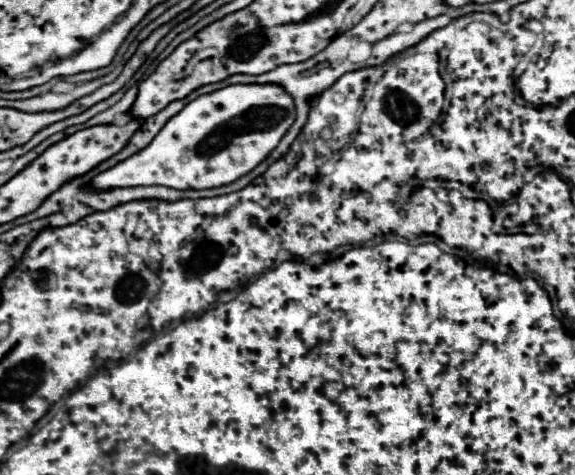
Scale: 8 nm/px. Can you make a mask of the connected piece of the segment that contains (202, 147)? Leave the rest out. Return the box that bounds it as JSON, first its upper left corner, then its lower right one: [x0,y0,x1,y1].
[87,84,295,192]

